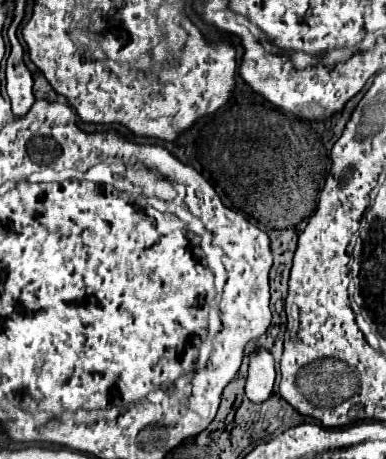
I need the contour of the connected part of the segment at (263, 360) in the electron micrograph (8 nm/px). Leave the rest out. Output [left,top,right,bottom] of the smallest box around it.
[245,348,275,404]

